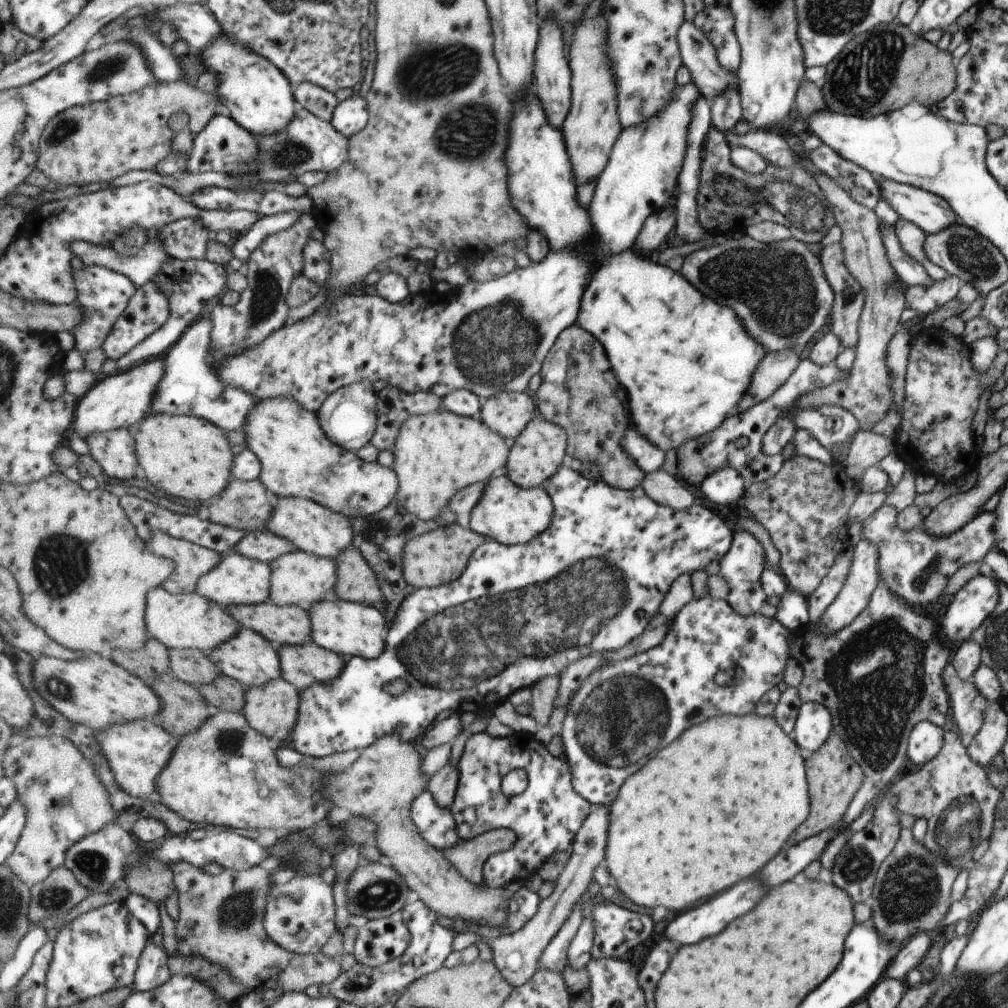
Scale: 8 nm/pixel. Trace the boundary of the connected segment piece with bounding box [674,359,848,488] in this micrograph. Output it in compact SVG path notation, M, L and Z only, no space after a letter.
M809 359L799 361L789 378L769 398L742 413L737 411L731 413L717 429L713 429L710 433L682 442L674 453L677 472L675 475L678 475L681 481L699 486L710 473L727 467L738 472L745 488L749 485L753 486L756 482L769 480L785 461L782 455L767 455L763 451L763 438L773 426L773 420L777 421L777 416L783 416L785 412L789 412L794 402L807 391L829 386L835 381L843 380L847 375L848 371L840 371L834 365L834 361L823 366L814 365Z

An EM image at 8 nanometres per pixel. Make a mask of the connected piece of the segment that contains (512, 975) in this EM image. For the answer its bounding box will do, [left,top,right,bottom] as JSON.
[453,805,608,987]

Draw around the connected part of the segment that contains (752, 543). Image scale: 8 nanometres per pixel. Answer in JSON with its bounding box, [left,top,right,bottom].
[718,529,767,617]

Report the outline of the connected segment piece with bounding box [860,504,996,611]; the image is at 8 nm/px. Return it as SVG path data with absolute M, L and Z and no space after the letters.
M881 505L861 521L860 536L877 549L878 580L883 580L891 594L926 611L942 596L957 570L967 563L981 562L996 537L992 529L996 518L991 511L975 515L974 519L948 535L932 535L923 525L908 531L900 530L894 524L894 518L895 507Z

